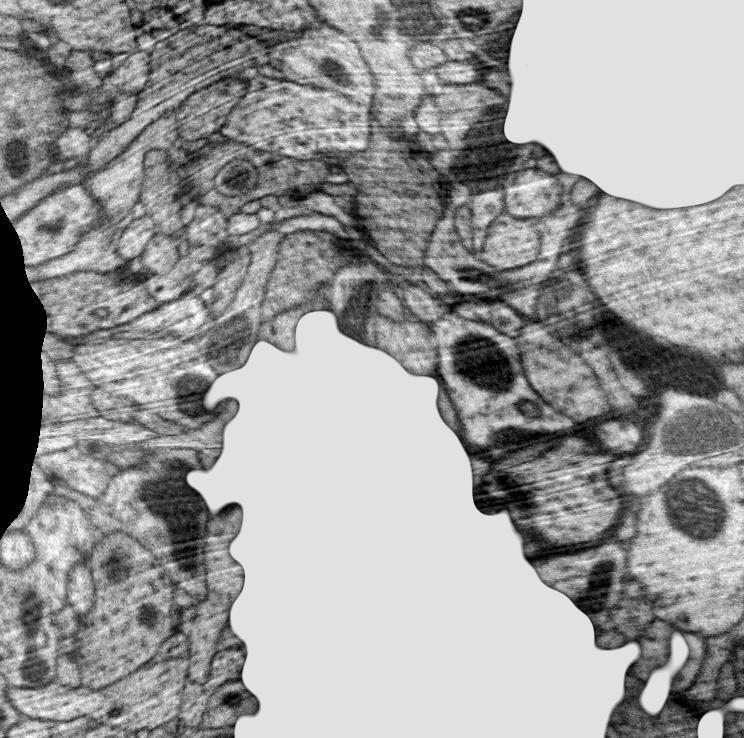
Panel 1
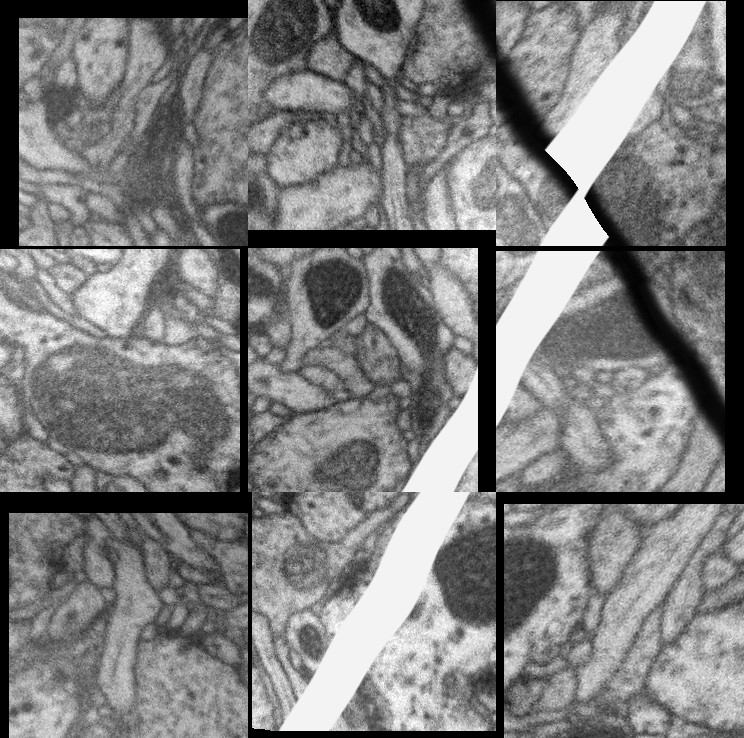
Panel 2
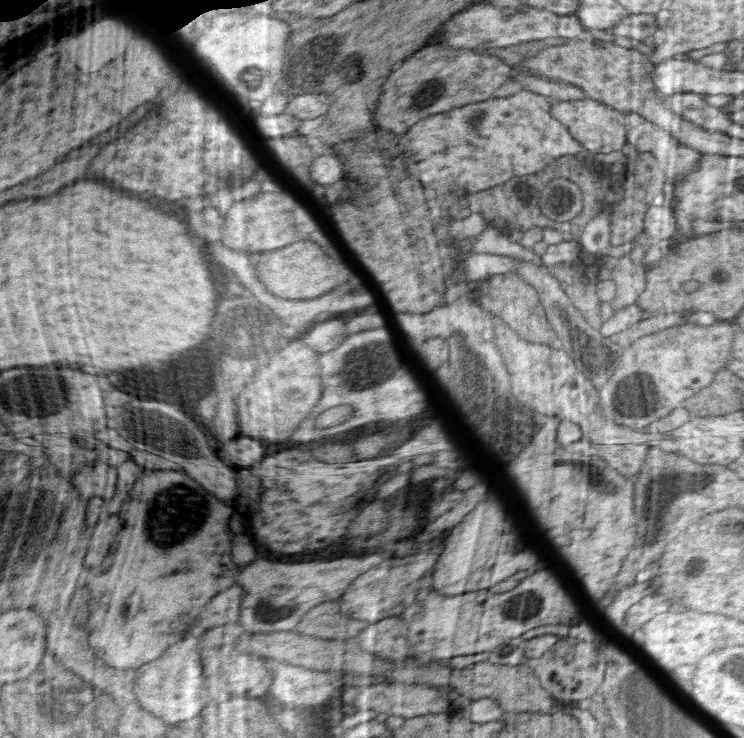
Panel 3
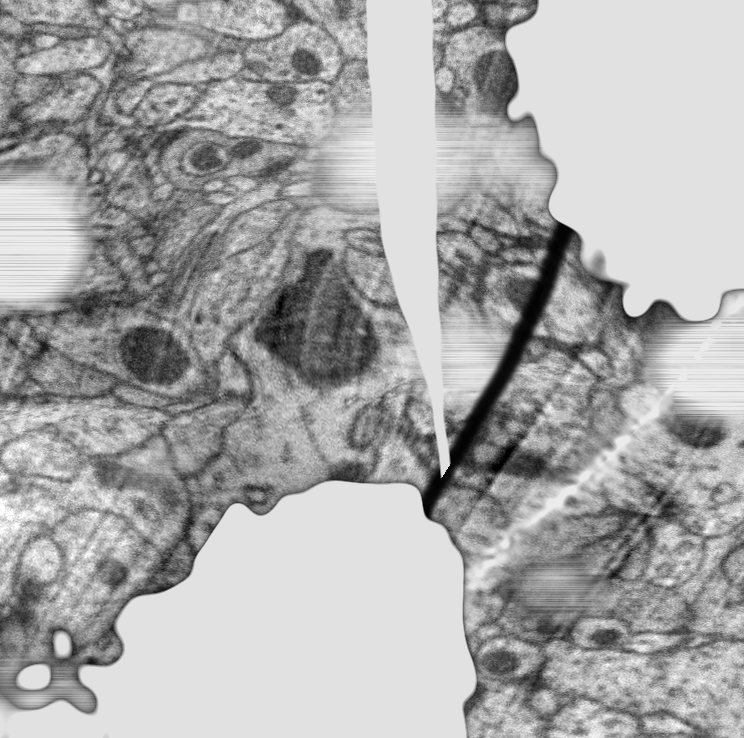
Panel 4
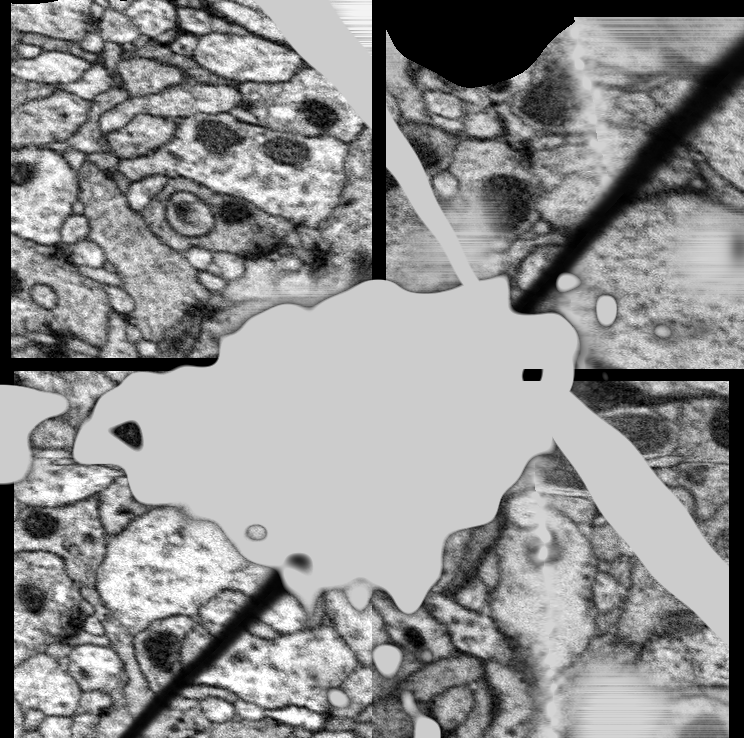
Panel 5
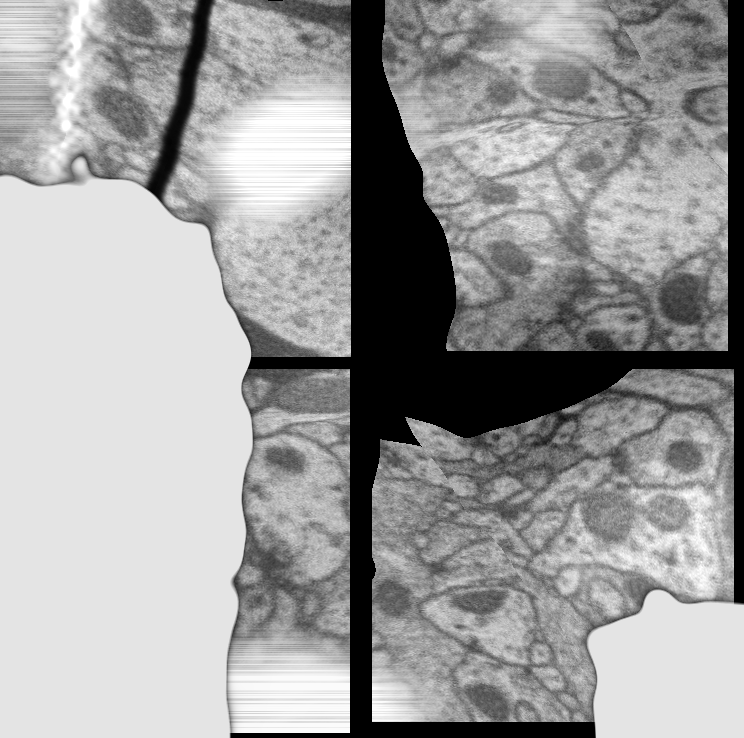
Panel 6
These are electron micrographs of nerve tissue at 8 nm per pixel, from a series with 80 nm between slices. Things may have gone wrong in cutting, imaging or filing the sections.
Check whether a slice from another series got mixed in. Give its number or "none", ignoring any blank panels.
2

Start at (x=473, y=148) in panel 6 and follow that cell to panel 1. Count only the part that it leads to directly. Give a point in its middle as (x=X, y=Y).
(x=119, y=435)

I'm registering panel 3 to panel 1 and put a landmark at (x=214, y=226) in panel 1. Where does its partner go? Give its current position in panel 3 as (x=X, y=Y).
(x=587, y=244)

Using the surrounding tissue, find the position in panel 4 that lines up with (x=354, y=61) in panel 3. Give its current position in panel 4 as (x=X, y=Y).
(x=342, y=0)

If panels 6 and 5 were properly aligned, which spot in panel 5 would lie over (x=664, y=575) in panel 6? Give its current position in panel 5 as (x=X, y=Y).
(x=265, y=198)

